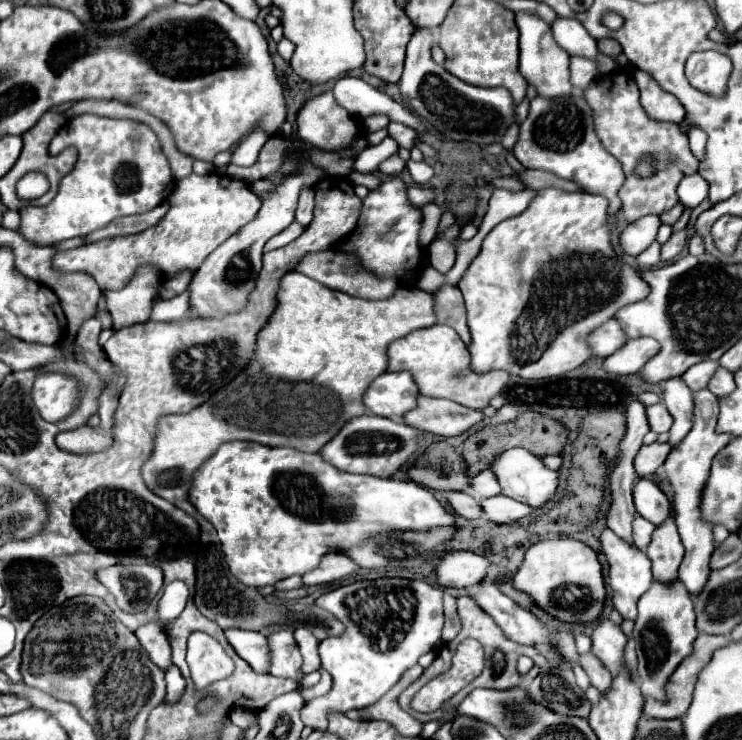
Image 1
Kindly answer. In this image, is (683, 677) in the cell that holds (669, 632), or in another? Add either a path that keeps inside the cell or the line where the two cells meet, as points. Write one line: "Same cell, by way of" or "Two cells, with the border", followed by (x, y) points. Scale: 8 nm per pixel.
Two cells, with the border (645, 699), (653, 698), (653, 701), (668, 701), (668, 680), (676, 671), (676, 668), (692, 654), (694, 642), (699, 633)

